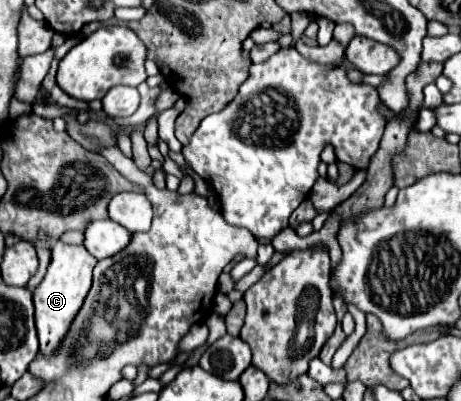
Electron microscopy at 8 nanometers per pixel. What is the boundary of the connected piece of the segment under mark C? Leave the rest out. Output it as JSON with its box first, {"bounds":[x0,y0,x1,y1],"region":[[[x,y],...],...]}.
{"bounds":[33,240,97,354],"region":[[[57,240],[51,246],[51,262],[47,266],[47,274],[43,282],[33,292],[33,304],[35,304],[35,324],[39,334],[39,350],[43,354],[51,354],[59,348],[63,336],[69,330],[69,324],[73,322],[75,314],[79,312],[89,288],[91,288],[91,276],[97,260],[87,252],[85,246],[65,244]]]}

